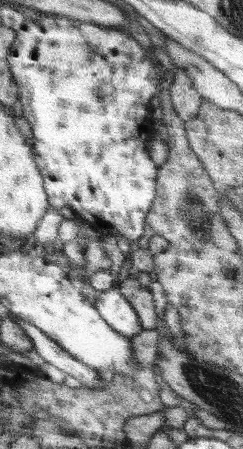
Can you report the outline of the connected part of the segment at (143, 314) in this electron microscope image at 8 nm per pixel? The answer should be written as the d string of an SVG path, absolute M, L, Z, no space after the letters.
M130 271L126 272L119 280L119 287L120 292L133 305L143 330L156 329L157 315L155 315L155 309L153 309L153 297L151 297L149 289L139 284Z

